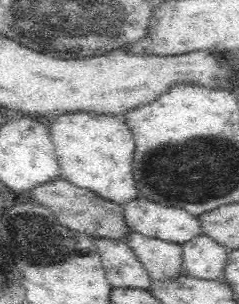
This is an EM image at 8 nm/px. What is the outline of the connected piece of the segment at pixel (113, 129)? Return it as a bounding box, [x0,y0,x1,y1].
[49,112,138,205]

